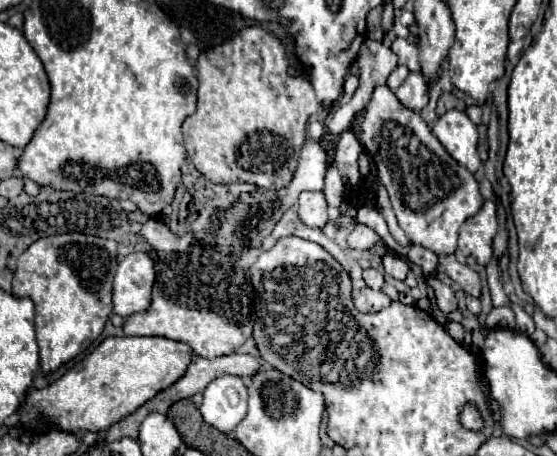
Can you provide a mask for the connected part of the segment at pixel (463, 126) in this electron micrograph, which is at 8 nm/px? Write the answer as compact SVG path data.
M449 110L447 114L443 114L433 126L433 134L461 166L465 166L471 174L477 172L477 168L481 166L481 158L477 154L479 134L465 112Z

